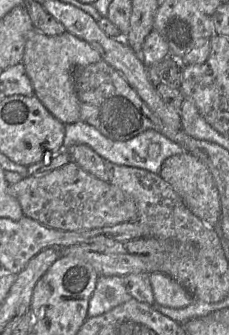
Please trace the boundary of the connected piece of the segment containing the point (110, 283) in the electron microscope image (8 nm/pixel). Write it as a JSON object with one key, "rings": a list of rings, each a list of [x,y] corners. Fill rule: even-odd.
{"rings":[[[99,276],[89,300],[87,318],[106,313],[131,299],[122,277]]]}

